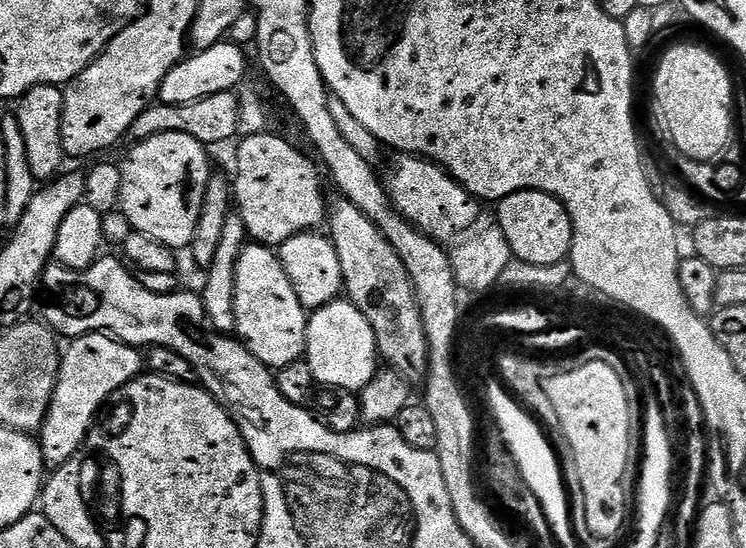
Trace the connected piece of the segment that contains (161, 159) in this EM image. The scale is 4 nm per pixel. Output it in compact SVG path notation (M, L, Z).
M185 132L158 134L154 138L133 143L131 147L120 164L122 194L119 211L130 218L130 226L134 232L150 234L150 238L158 238L158 242L177 250L189 247L202 214L208 182L214 175L212 164L208 161L209 149L198 142L198 138L190 138L190 134Z

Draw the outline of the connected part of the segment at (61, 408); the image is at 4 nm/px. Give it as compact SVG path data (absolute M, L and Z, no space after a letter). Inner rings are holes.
M87 332L85 336L75 337L69 344L72 345L63 349L52 405L38 433L44 463L48 466L65 464L68 459L77 455L100 407L142 372L141 349L125 344L107 332Z

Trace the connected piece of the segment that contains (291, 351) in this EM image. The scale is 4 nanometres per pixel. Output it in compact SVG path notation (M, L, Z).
M249 243L242 250L240 261L236 264L236 289L234 290L234 318L236 319L235 335L244 344L258 362L267 368L279 370L290 366L290 362L301 359L306 352L308 337L309 309L298 302L298 294L294 294L294 286L290 286L290 278L282 266L279 255L267 244Z

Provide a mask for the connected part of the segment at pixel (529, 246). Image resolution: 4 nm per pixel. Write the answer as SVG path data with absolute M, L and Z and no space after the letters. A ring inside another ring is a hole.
M522 190L510 194L495 205L495 223L506 234L513 257L534 266L565 263L572 251L573 223L571 214L557 196L538 190Z

